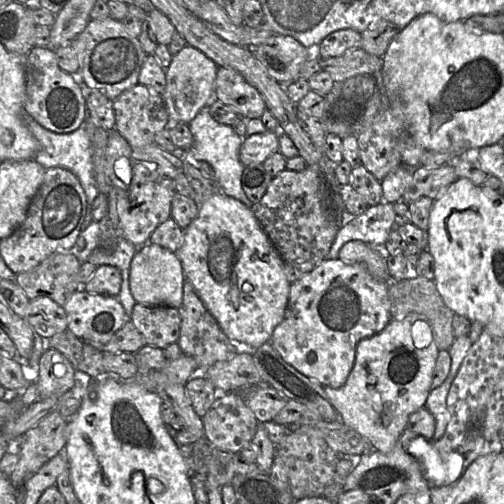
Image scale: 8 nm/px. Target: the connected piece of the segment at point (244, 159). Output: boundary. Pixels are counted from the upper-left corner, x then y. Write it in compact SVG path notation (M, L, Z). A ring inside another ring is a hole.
M265 131L244 137L239 158L244 166L263 163L279 150L279 136L276 131Z

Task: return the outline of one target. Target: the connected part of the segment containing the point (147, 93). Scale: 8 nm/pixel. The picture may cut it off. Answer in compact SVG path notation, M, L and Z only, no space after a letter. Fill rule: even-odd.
M141 84L122 92L113 106L115 129L132 148L155 143L156 134L171 125L161 94Z

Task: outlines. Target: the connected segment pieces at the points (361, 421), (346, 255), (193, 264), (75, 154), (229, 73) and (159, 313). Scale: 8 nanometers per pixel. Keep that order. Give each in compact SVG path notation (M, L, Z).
M409 313L402 320L392 318L381 332L358 343L354 366L346 383L340 388L325 386L324 391L347 426L364 436L373 450L388 453L405 431L410 415L425 407L432 389L432 375L438 353L435 334L425 316Z
M350 240L342 246L339 259L347 264L360 263L375 279L389 283L392 281L387 262L389 255L382 245Z
M222 192L214 193L205 198L199 208L197 217L184 229L183 241L179 249L175 252L181 261L186 279L190 280L197 295L217 321L218 325L234 346L242 345L248 349L256 349L264 343L270 342L274 329L285 317L289 302L291 282L286 275L286 262L282 259L266 232L259 224L254 212L241 201L230 197Z
M25 110L22 112L22 120L39 143L39 151L34 159L45 169L61 167L71 171L84 189L89 204L89 212L91 213L91 204L100 192L93 174L91 143L85 126L82 124L71 133L60 134L41 126Z
M218 67L213 98L231 106L240 118L261 118L266 109L260 92L233 68Z
M136 302L130 320L147 344L164 349L179 339L181 316L178 308L166 305L146 306Z

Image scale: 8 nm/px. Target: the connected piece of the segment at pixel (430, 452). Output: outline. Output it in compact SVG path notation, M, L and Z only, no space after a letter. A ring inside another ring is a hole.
M417 437L410 445L408 452L415 456L421 465L423 474L431 486L448 486L456 483L463 472L463 459L457 452L440 451L435 446L435 439Z

